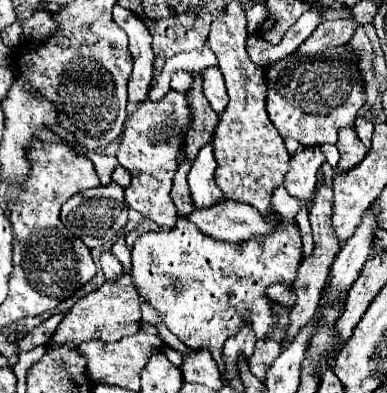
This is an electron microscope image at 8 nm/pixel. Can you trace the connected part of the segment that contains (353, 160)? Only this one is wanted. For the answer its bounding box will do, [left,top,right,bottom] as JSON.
[336,127,366,171]

